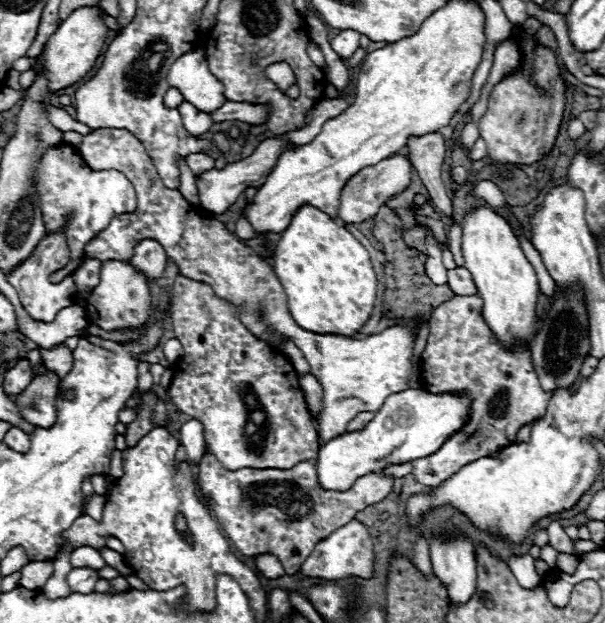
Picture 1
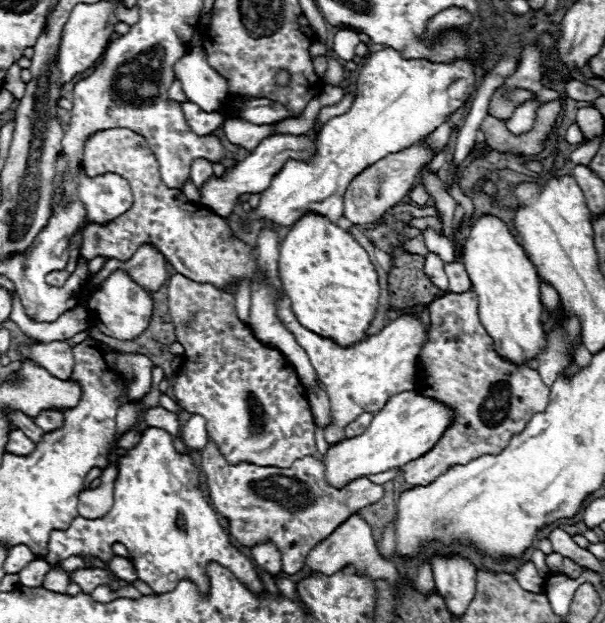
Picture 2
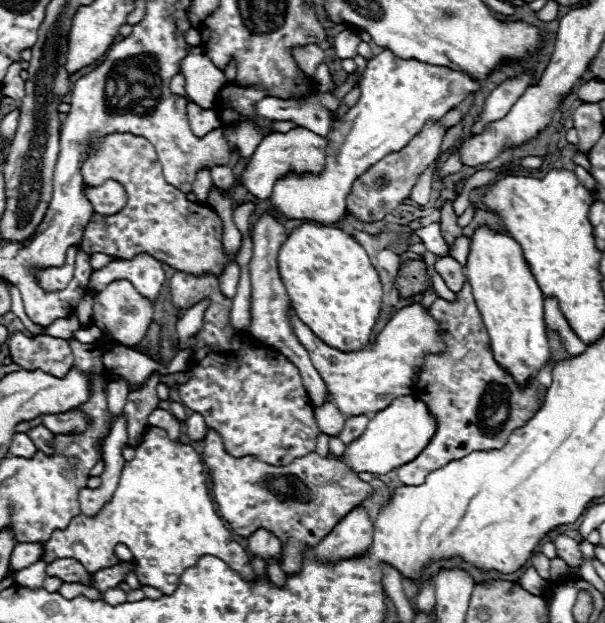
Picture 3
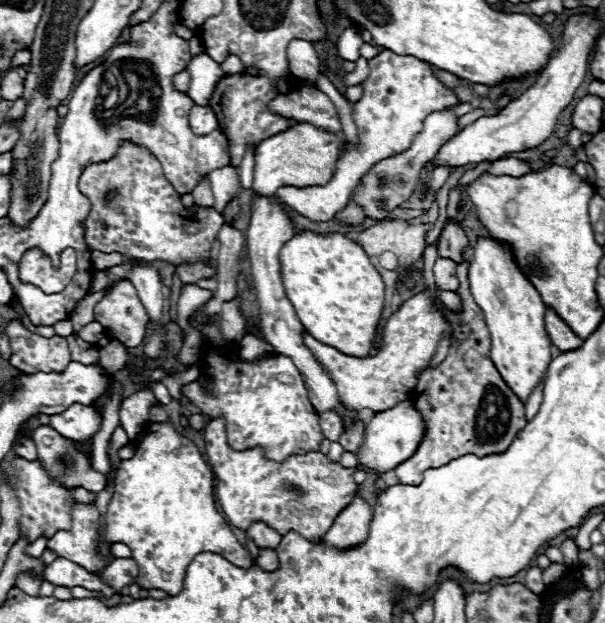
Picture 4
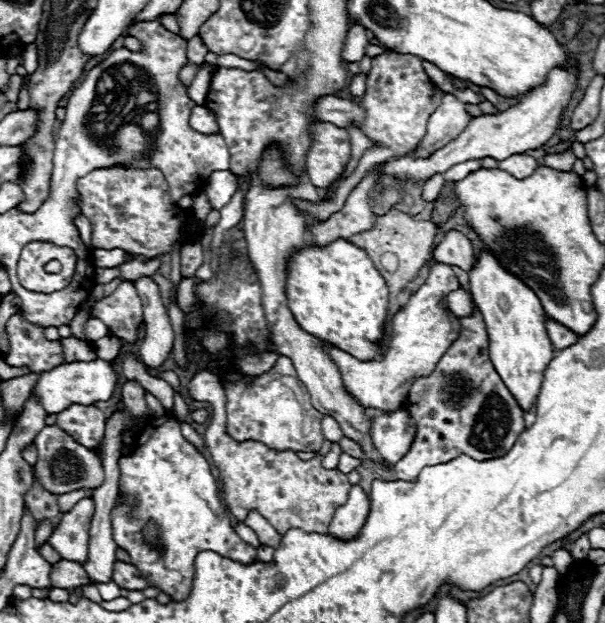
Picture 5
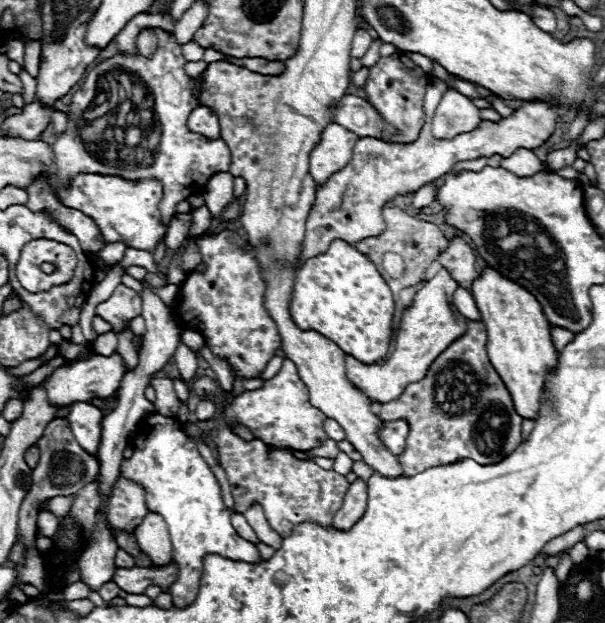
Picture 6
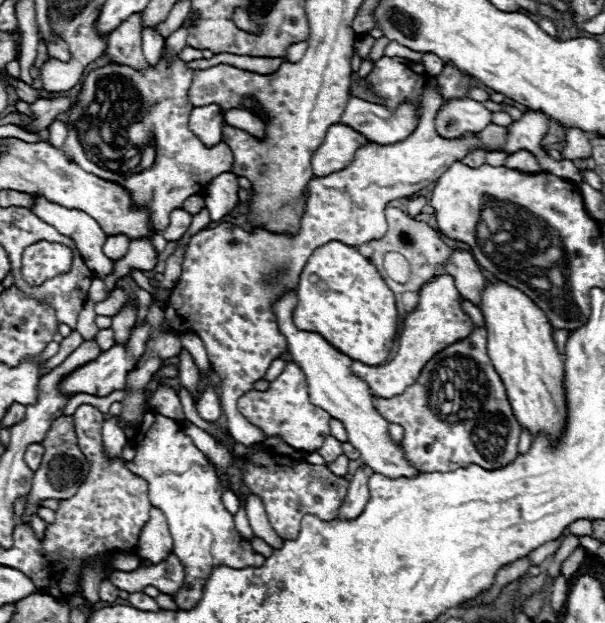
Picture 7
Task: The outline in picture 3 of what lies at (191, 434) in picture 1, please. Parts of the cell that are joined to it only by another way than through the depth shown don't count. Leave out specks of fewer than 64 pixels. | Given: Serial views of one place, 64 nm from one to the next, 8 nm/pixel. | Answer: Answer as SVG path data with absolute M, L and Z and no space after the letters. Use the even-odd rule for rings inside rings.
M192 414L188 420L186 420L186 434L190 438L190 442L200 442L204 440L208 428L206 428L206 422L200 414Z

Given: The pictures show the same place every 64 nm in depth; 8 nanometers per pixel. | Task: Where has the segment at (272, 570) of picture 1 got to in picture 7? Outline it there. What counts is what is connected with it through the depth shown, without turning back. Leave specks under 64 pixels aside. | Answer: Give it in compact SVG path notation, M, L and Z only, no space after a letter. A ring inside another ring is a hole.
M250 496L248 498L248 502L246 502L246 516L248 516L248 522L250 522L252 530L254 530L254 536L262 538L272 548L280 548L282 546L284 540L270 526L266 510L264 510L264 504L262 504L262 500L258 496Z

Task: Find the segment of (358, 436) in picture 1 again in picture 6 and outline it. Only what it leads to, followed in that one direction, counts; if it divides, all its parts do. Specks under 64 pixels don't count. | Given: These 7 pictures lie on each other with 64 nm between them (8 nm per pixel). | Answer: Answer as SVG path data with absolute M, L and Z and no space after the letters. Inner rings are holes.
M388 420L388 422L382 422L380 430L378 430L378 436L382 440L382 444L394 454L394 456L400 456L406 448L406 436L408 436L410 428L408 428L408 422L406 420Z

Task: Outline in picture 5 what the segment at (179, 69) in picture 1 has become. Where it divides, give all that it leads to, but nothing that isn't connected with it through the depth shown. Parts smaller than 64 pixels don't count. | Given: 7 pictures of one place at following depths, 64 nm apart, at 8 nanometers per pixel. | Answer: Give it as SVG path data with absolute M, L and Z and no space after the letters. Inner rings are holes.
M200 64L190 88L188 88L188 96L196 102L196 104L204 104L206 100L206 94L208 94L208 88L210 88L210 80L212 80L212 74L214 74L216 66L214 64Z

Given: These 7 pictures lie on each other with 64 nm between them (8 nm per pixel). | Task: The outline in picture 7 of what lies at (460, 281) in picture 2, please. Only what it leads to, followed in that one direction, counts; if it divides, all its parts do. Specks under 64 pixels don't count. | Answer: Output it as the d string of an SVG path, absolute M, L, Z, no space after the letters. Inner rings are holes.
M440 274L432 282L424 284L418 292L418 306L406 316L402 332L398 334L398 352L394 360L384 366L366 366L358 360L352 360L352 372L360 376L370 392L378 398L392 398L402 394L410 384L414 384L424 368L424 364L436 356L436 352L444 350L448 344L462 340L474 330L472 320L460 308L460 294L456 290L454 278L450 274Z

